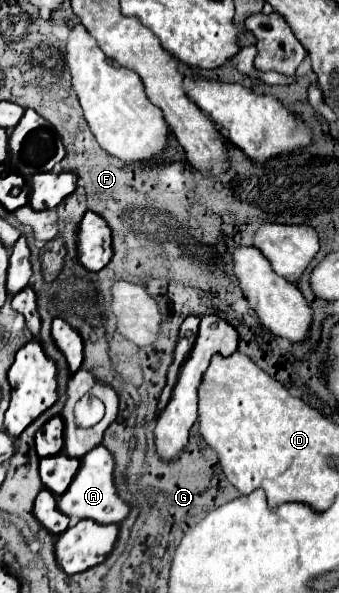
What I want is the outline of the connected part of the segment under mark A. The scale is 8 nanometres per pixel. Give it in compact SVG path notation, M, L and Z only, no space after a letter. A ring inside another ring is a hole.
M103 445L95 447L91 453L87 453L81 459L75 479L71 481L67 491L57 497L57 509L63 515L67 515L71 523L77 523L81 519L93 519L101 525L109 525L109 523L121 523L127 517L129 505L117 497L113 485L113 457Z

